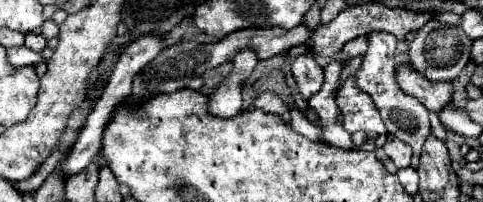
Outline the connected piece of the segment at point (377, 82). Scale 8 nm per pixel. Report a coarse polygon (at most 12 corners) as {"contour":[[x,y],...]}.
{"contour":[[368,33],[356,85],[418,167],[428,109],[396,83],[396,37]]}

